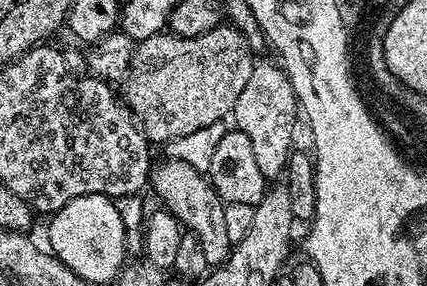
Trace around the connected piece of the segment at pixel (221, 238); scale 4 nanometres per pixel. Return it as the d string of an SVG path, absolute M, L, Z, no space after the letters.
M166 160L166 165L161 165L152 170L151 189L157 192L157 197L162 206L177 216L186 230L192 231L203 243L203 255L207 255L210 267L220 267L228 260L231 252L231 242L227 223L223 220L225 205L217 198L217 192L203 176L202 170L192 169L187 163Z

